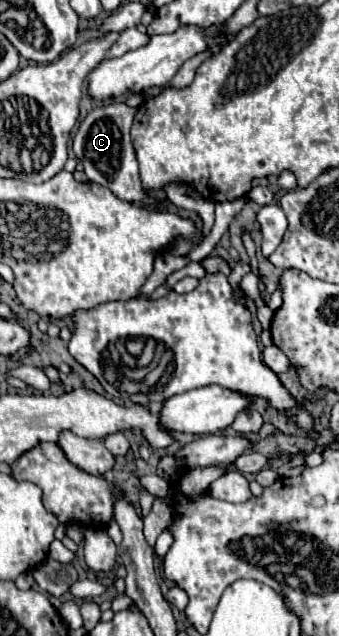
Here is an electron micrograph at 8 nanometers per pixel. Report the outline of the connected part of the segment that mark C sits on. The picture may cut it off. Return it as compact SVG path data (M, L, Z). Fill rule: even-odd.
M111 103L111 105L95 107L85 117L85 121L79 125L79 129L73 137L73 151L75 151L77 159L83 161L85 175L89 181L111 189L123 201L143 203L143 205L159 205L161 201L151 197L141 187L141 181L139 181L135 151L133 151L131 137L129 137L129 129L131 129L135 113L137 113L137 109L129 107L125 103Z

